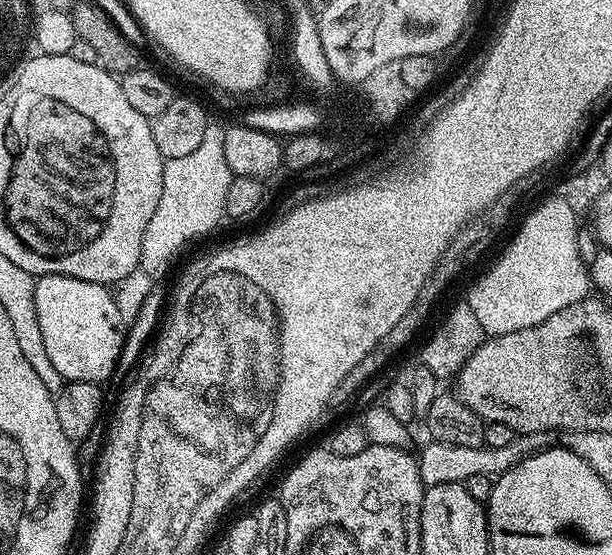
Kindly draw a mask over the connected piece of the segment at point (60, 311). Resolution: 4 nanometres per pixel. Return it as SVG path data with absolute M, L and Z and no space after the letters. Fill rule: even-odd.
M65 275L39 276L34 289L34 309L38 309L38 326L42 329L46 353L65 381L103 384L104 379L117 374L126 324L105 284Z

